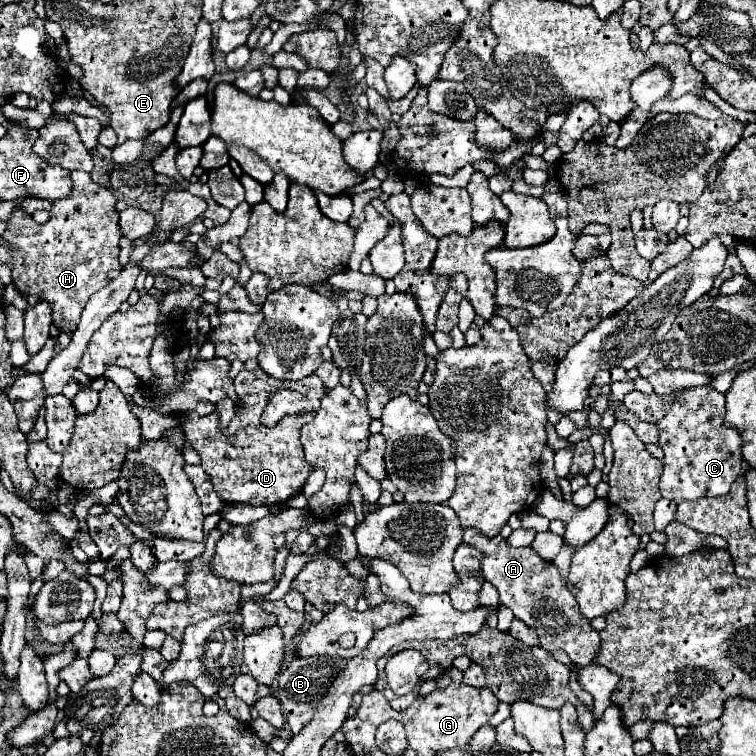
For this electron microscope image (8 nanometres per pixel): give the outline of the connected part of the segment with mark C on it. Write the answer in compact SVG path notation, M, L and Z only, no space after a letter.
M692 387L682 389L680 399L668 407L666 417L658 423L660 429L660 447L664 451L664 473L660 479L660 493L666 499L672 499L676 503L682 501L696 501L702 497L720 497L730 491L730 485L736 481L736 477L742 471L742 439L736 429L724 427L724 395L714 391L712 387Z

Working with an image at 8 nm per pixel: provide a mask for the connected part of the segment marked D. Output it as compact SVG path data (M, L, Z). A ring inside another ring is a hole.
M242 369L234 379L236 395L240 399L240 407L244 411L236 411L234 419L228 427L220 427L218 417L214 413L206 417L198 417L196 413L182 415L182 427L186 431L188 443L196 449L202 459L204 471L210 475L212 485L220 499L228 505L232 503L246 503L246 505L276 505L284 503L292 495L300 493L312 467L304 459L304 449L300 447L300 429L304 423L310 421L310 415L284 417L276 427L262 427L260 415L266 407L266 399L278 387L290 387L294 391L306 396L317 411L324 396L324 385L316 375L308 375L302 381L282 383L272 379L262 369L246 371Z

